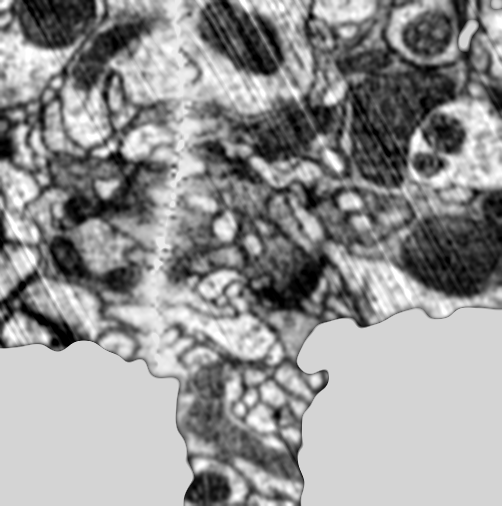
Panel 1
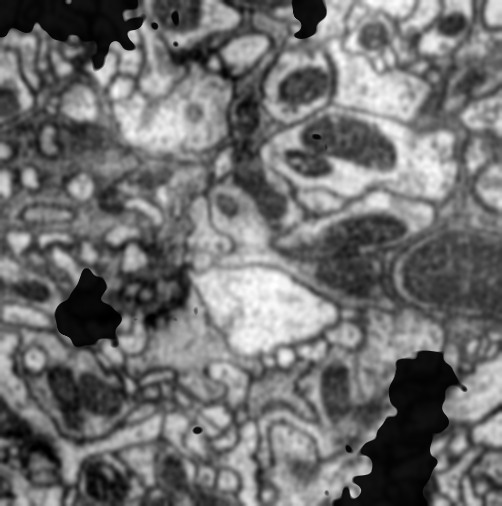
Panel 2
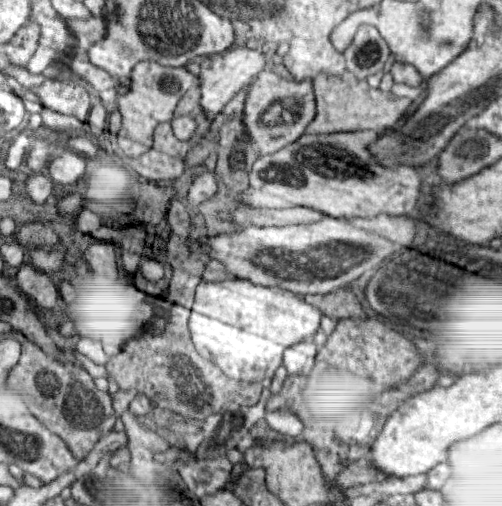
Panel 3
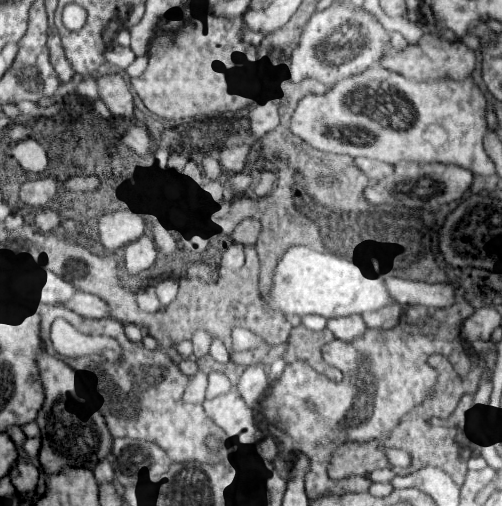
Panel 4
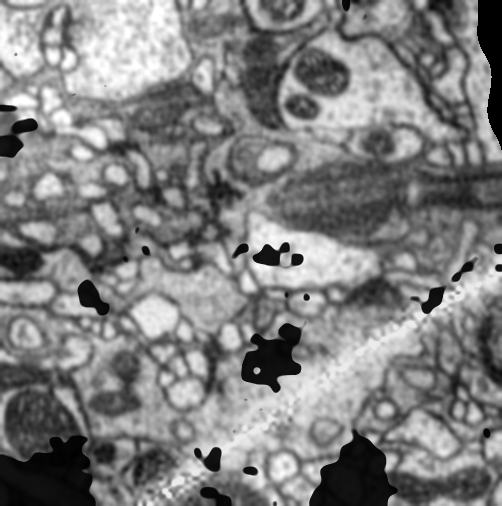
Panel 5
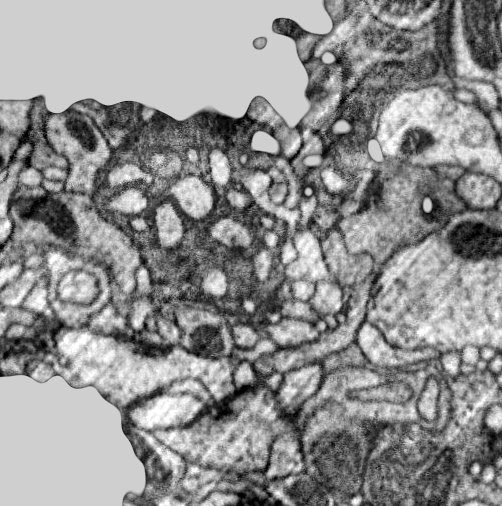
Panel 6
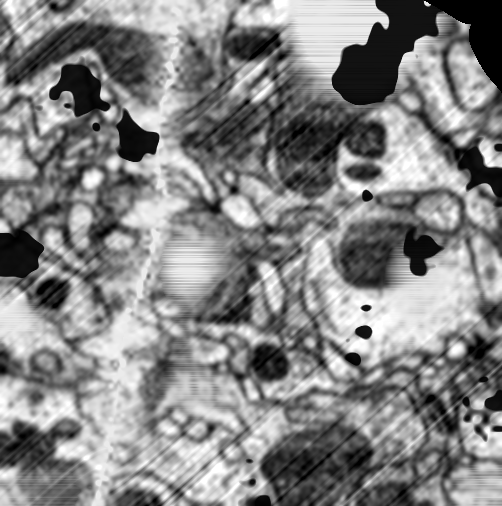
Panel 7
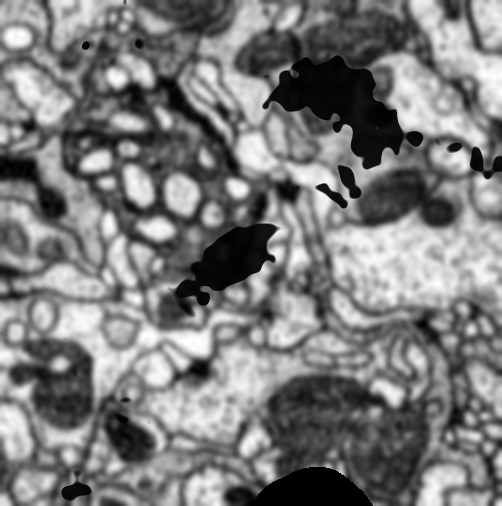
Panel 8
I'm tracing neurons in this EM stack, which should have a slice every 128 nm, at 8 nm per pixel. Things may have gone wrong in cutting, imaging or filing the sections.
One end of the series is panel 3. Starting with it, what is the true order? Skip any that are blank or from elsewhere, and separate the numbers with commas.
3, 2, 4, 5, 1, 7, 8, 6

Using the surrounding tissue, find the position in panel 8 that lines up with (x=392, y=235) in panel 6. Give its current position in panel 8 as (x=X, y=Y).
(x=368, y=201)

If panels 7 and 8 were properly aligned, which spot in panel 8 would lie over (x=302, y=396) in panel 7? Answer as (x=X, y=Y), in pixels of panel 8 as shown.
(x=305, y=336)

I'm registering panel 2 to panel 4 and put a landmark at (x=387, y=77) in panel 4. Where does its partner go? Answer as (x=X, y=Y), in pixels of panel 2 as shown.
(x=366, y=111)

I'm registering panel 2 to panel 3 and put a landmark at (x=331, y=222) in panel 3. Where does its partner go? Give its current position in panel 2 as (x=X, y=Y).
(x=338, y=204)

